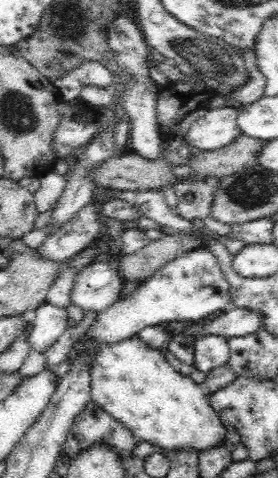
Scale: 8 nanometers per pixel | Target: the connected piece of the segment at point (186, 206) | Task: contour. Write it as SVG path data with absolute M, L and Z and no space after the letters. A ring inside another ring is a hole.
M207 177L201 182L190 182L175 184L175 195L177 204L175 213L192 222L195 220L203 221L210 217L210 208L213 201L213 192L218 184L218 178Z

